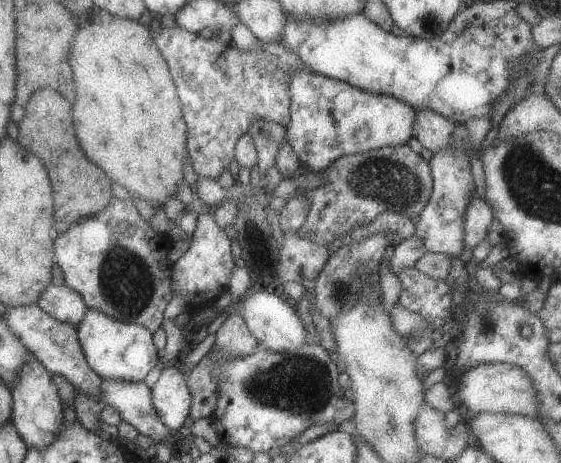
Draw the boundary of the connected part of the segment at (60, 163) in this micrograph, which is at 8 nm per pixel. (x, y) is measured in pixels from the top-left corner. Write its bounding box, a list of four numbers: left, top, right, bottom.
[18,87,112,234]

